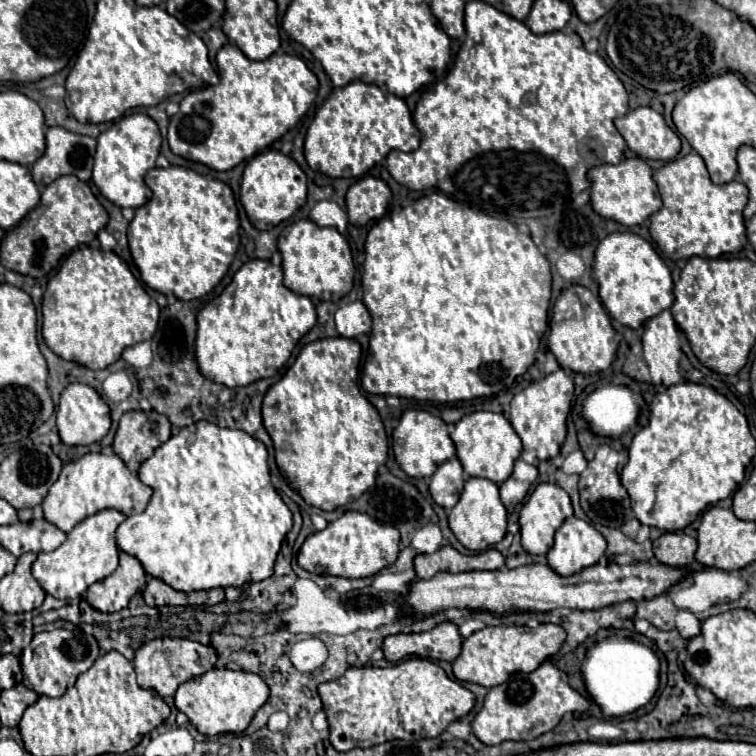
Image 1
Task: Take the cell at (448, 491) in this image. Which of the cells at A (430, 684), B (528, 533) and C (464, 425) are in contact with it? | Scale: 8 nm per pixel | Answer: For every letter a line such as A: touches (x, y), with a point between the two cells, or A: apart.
A: apart
B: apart
C: touches (461, 465)

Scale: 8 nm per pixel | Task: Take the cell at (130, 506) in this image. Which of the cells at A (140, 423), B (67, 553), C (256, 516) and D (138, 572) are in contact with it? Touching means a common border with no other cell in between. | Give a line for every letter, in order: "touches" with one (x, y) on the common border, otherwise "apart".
A: touches (126, 465)
B: touches (97, 512)
C: touches (150, 497)
D: apart

